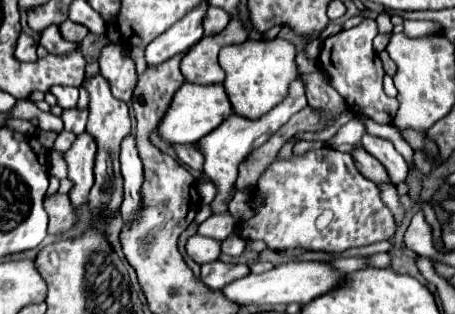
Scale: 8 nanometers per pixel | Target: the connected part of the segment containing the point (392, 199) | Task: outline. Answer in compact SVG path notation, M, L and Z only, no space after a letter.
M379 186L379 190L381 190L383 202L385 202L387 208L393 212L397 224L401 224L403 218L405 218L405 210L403 210L403 204L401 204L401 200L399 200L399 196L397 196L397 190L395 190L393 186Z

